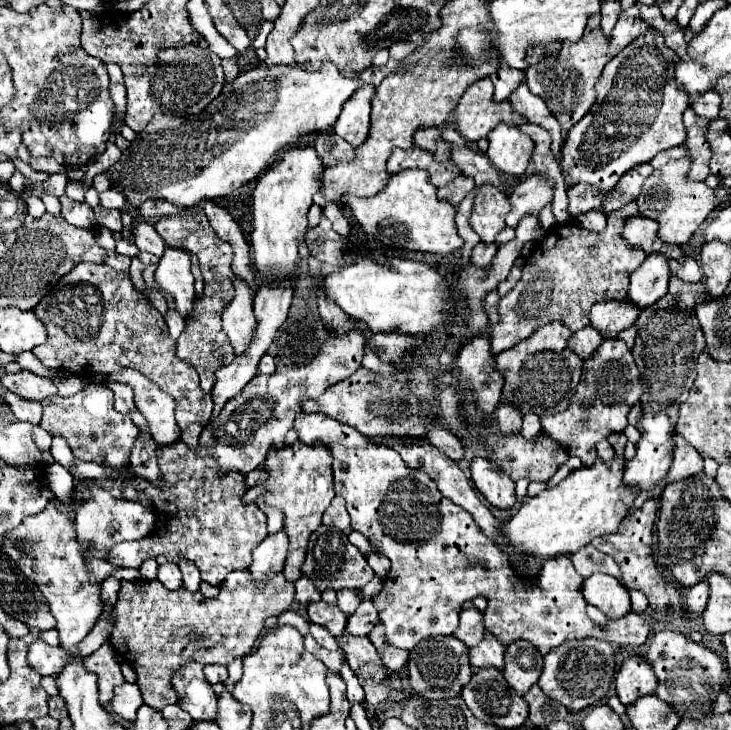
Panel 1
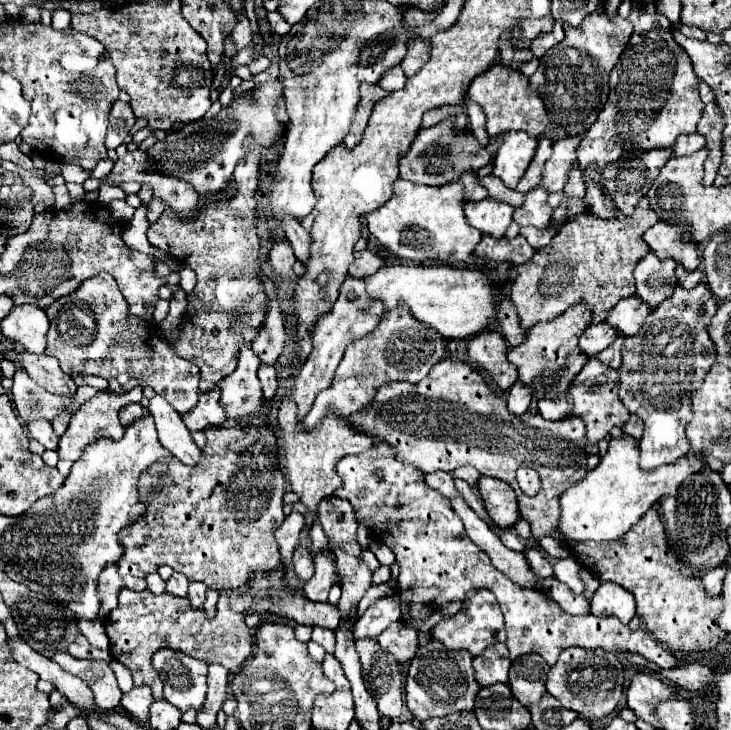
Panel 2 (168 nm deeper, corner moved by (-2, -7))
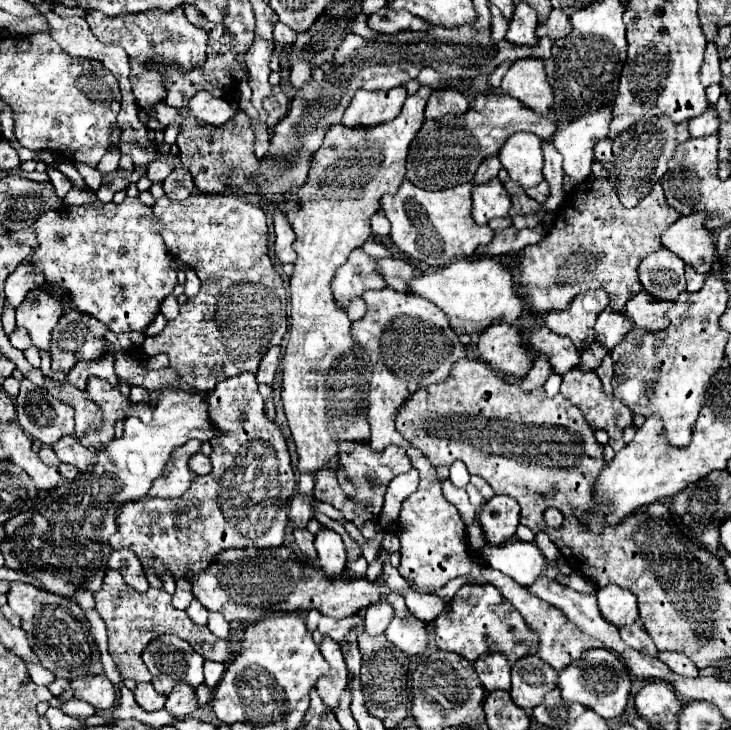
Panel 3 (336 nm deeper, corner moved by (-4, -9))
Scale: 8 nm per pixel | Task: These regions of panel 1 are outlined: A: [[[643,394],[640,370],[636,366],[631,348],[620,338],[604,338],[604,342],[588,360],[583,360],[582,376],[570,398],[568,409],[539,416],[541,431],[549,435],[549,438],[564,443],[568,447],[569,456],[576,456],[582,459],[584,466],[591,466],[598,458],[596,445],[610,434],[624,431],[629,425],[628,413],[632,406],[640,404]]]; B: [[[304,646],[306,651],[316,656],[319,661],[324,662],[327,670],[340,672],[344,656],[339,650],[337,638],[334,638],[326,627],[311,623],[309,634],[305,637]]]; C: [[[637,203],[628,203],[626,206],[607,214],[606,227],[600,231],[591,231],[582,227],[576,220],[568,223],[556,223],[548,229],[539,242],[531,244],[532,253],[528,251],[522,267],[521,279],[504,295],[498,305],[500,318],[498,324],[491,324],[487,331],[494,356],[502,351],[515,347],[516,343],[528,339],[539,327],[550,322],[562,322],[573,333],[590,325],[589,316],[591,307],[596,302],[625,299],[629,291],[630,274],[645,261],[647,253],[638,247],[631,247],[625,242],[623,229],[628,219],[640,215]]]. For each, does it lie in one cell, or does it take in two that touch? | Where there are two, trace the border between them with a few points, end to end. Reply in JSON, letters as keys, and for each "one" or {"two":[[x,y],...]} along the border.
{"A":"one","B":{"two":[[308,634],[320,645],[331,650],[338,650]]},"C":"one"}

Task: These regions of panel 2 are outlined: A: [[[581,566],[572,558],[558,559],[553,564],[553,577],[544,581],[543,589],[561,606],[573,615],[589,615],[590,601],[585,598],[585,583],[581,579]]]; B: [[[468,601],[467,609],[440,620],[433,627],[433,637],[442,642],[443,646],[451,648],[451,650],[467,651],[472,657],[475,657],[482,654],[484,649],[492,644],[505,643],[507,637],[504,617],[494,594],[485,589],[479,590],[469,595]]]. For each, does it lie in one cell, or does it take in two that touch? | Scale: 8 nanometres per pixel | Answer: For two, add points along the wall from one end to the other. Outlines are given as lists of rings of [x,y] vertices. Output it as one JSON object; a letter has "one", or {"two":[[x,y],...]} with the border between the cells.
{"A":{"two":[[553,577],[574,595],[584,597]]},"B":"one"}

